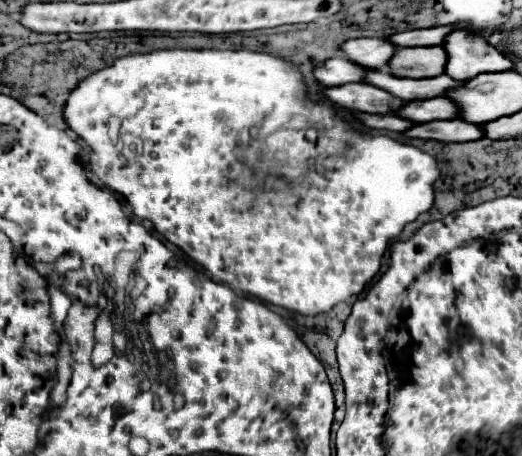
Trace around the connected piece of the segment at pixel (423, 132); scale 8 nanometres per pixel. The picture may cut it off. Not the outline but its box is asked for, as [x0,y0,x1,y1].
[403,120,483,142]

